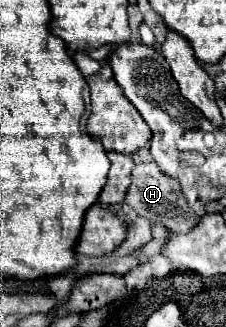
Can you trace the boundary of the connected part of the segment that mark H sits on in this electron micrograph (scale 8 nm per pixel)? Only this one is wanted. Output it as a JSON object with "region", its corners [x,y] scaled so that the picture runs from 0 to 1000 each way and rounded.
{"region":[[[606,498],[580,547],[588,554],[580,554],[580,572],[562,584],[553,621],[606,657],[650,664],[668,682],[704,676],[704,682],[739,688],[748,700],[765,700],[774,713],[836,713],[872,688],[872,657],[827,627],[819,602],[801,590],[801,566],[783,566],[783,554],[765,554],[757,541],[730,541],[730,529],[712,529],[695,498]]]}

